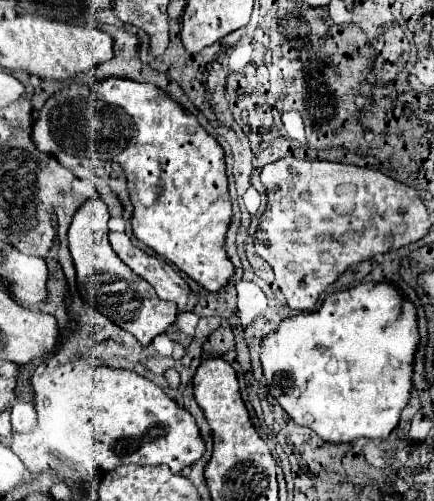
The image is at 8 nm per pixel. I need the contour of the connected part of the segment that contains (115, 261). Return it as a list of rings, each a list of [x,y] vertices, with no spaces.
[[[93,196],[79,206],[71,220],[67,238],[77,270],[77,286],[81,296],[91,306],[95,306],[103,316],[107,316],[123,330],[131,332],[143,346],[147,346],[157,334],[165,332],[167,326],[171,326],[177,314],[177,304],[163,302],[161,298],[157,298],[155,290],[119,260],[119,256],[113,252],[107,240],[109,218],[111,216],[107,204],[99,196]]]

